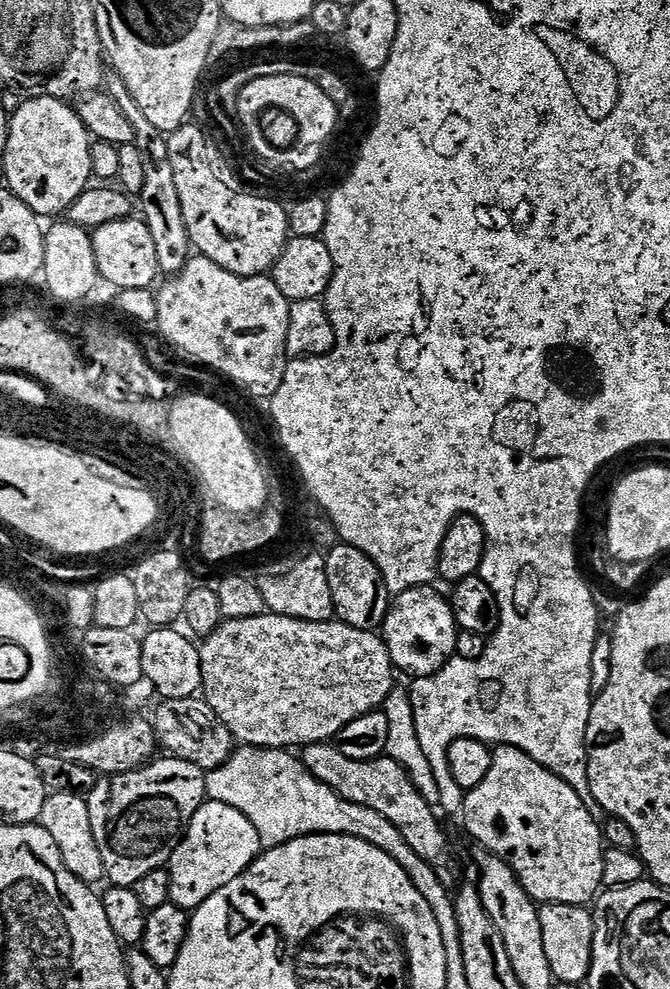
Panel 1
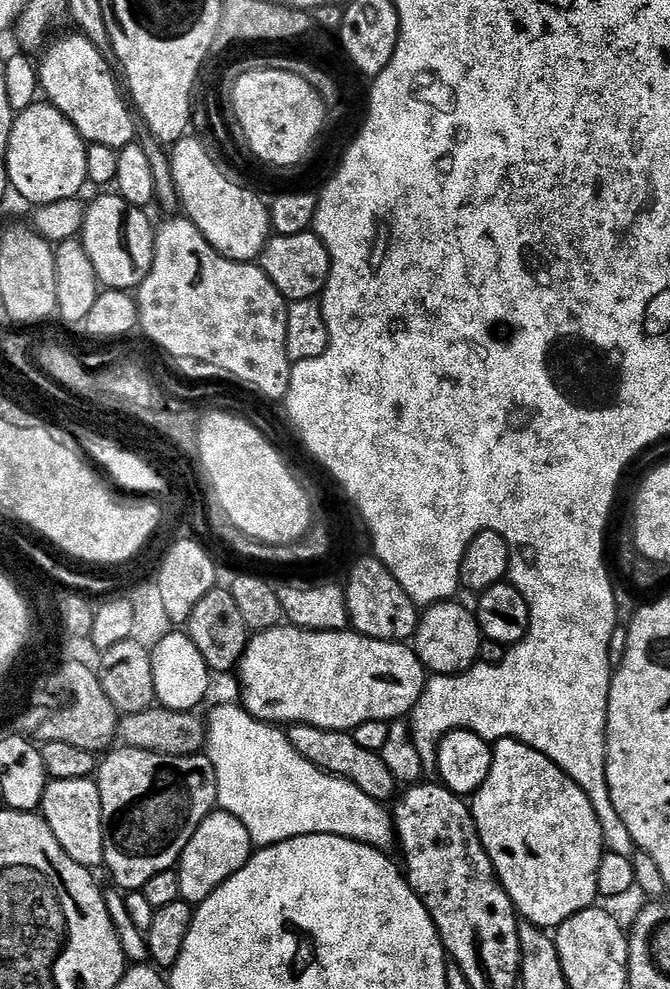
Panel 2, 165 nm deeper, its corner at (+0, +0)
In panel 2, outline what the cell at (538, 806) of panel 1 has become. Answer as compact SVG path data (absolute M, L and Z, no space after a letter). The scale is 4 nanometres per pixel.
M520 740L495 741L492 748L490 774L486 778L486 782L471 797L470 807L472 817L476 823L476 833L480 835L484 849L488 851L488 856L496 868L496 877L498 877L501 886L506 890L506 894L512 899L513 908L516 909L523 919L524 916L528 919L527 923L529 925L541 930L555 930L559 928L562 922L566 922L574 914L593 907L597 903L600 890L600 859L606 854L606 847L604 848L605 825L602 823L596 807L592 804L592 799L546 754L534 750L529 744L524 744Z

